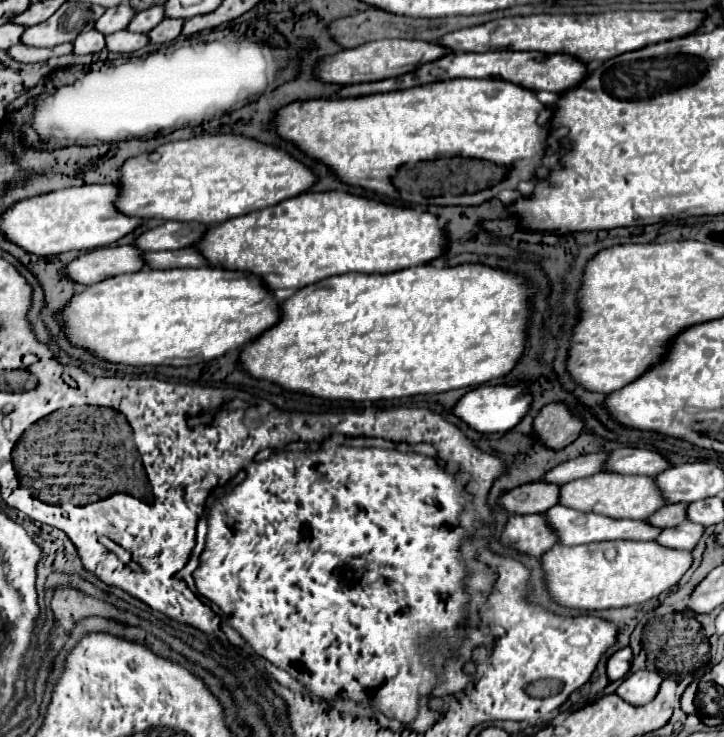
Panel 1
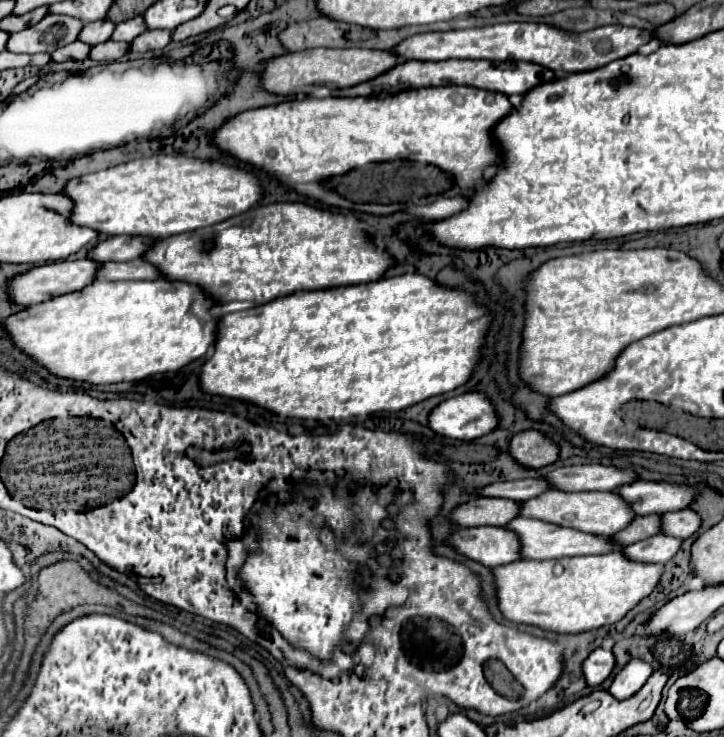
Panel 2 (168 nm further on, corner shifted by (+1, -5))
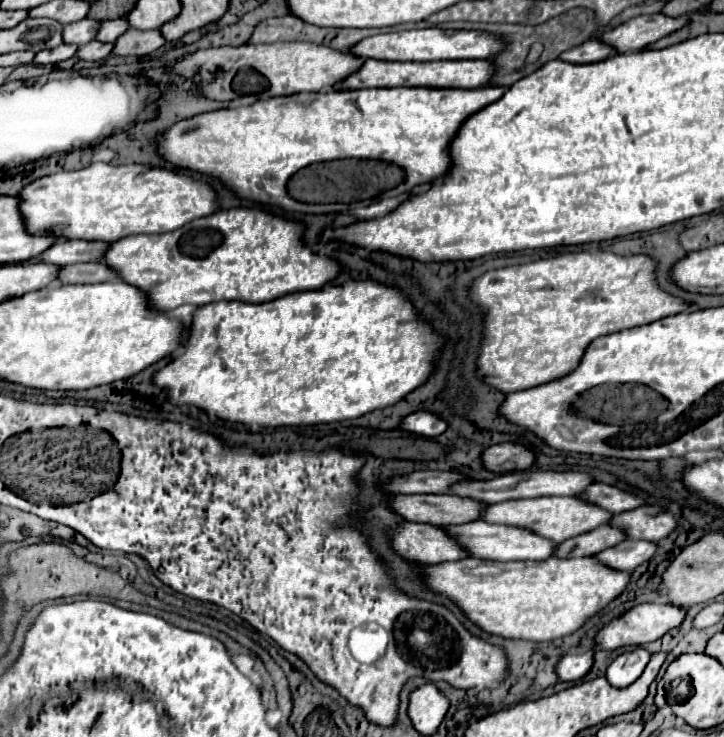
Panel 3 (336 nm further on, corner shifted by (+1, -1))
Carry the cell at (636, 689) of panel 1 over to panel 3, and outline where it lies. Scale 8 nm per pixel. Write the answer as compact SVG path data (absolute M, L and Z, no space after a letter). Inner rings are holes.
M641 646L631 650L631 652L623 652L621 656L617 656L607 668L609 684L615 688L625 688L631 682L635 682L643 674L643 670L649 662L649 656L651 654Z

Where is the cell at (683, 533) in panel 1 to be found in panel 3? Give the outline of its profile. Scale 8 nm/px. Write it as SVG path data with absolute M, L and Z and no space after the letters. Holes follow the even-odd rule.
M627 538L625 542L619 542L617 546L595 554L595 560L607 568L613 568L619 572L631 572L641 562L651 560L653 554L655 554L653 542L633 542Z

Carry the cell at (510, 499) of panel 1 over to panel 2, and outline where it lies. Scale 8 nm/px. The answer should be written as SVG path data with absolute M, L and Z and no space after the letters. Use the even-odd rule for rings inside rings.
M477 496L453 512L459 526L507 526L521 512L521 502L509 498Z

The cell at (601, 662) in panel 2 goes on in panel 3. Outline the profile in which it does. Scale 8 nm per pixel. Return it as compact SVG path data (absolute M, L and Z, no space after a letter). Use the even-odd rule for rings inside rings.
M593 650L587 652L587 654L579 654L579 656L565 654L557 662L555 674L563 682L567 682L567 680L579 680L579 678L583 678L589 672L591 666L593 666Z

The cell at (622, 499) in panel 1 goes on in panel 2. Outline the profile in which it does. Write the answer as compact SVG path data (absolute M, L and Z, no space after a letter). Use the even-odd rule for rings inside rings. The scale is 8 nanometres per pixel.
M549 490L549 494L541 494L533 500L523 502L521 516L539 518L581 532L607 534L607 536L625 530L625 526L629 526L635 518L629 502L625 502L625 498L621 498L617 492L563 492L563 490Z

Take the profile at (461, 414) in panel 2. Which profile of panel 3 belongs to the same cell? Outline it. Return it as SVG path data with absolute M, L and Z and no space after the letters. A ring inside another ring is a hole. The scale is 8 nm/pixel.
M413 412L401 420L399 428L423 438L435 438L447 430L447 424L431 412Z

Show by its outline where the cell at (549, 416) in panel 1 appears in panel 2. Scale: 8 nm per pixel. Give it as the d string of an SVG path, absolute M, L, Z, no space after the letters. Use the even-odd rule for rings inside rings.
M539 430L517 432L511 438L509 452L527 468L541 468L559 460L559 446Z

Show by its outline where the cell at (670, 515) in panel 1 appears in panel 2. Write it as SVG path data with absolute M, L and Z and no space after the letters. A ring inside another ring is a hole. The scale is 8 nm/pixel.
M649 514L649 516L637 516L625 530L621 530L621 534L615 534L613 538L617 542L621 542L623 546L629 546L633 542L639 542L639 540L645 540L649 536L655 536L661 530L663 530L661 516Z

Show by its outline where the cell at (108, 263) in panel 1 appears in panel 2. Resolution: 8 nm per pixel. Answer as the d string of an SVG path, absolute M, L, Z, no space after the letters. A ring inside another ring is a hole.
M85 258L85 260L59 260L59 262L51 262L51 264L43 264L43 266L35 266L25 274L19 274L11 280L11 294L13 300L17 304L29 306L29 304L39 304L69 292L77 292L83 290L85 286L93 284L97 278L97 270L99 270L101 262Z

